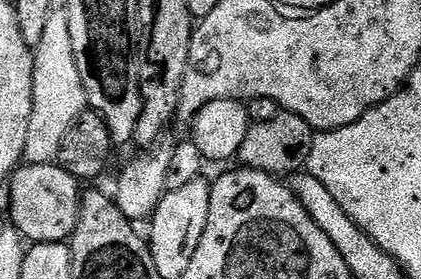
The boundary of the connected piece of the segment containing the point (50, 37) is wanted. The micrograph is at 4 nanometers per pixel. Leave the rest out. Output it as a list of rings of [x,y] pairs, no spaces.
[[[55,16],[49,18],[40,43],[33,47],[33,61],[30,66],[31,119],[27,133],[26,157],[31,160],[55,160],[59,157],[61,140],[65,140],[65,132],[69,132],[69,128],[73,128],[73,124],[88,109],[85,88],[77,72],[73,40],[69,40],[66,21],[59,19],[58,22]]]

